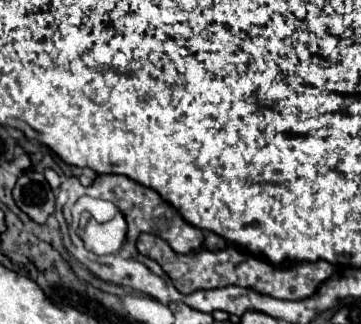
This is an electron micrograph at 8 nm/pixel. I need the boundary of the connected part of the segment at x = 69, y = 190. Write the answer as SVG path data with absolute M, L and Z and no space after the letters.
M97 175L95 183L89 185L89 187L83 187L77 177L65 179L61 183L59 195L57 195L57 217L61 217L63 207L69 201L75 201L79 195L91 195L91 197L97 197L97 199L111 201L123 213L123 217L127 221L127 229L129 229L127 231L127 241L129 243L135 243L137 235L141 231L147 231L147 233L153 233L153 235L159 235L161 239L165 239L175 253L189 255L193 251L203 249L203 231L201 229L187 223L171 203L165 203L161 199L159 193L155 193L153 189L149 189L149 187L129 179L129 177L123 177L123 175Z

